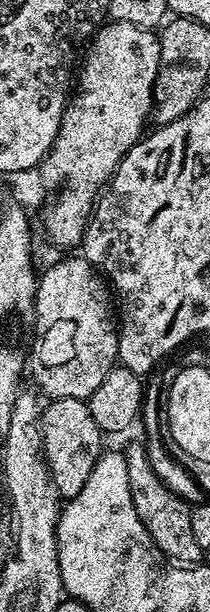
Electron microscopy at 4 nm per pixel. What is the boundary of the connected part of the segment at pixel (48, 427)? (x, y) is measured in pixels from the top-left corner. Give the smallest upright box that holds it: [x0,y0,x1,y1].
[41,399,103,500]

